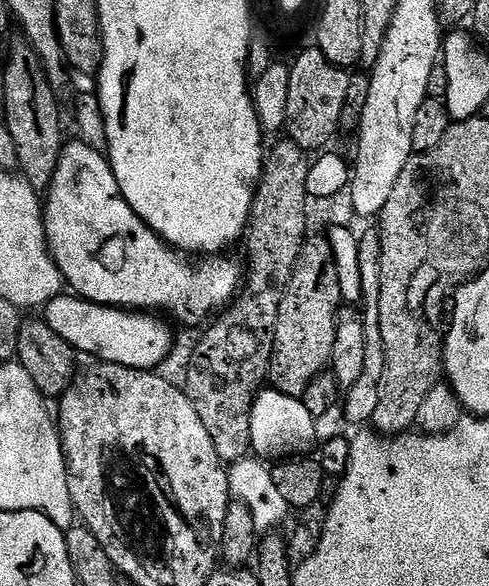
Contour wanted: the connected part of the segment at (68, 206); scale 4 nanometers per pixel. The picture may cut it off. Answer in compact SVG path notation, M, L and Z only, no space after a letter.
M67 146L62 150L58 158L58 164L56 165L56 173L52 177L49 188L44 195L46 243L50 247L50 256L56 261L56 265L60 269L65 286L69 288L77 298L87 299L90 303L99 303L105 307L133 309L139 313L150 313L155 309L159 312L171 311L182 323L198 323L201 319L206 318L206 320L209 320L215 313L221 312L223 309L231 306L231 304L235 302L236 296L239 294L240 288L244 283L244 271L240 266L239 260L237 263L234 259L222 259L226 257L217 254L199 258L199 263L190 264L191 256L189 254L179 251L177 247L171 247L169 243L165 243L165 241L146 224L146 220L141 219L138 212L132 209L128 196L122 191L122 184L116 181L116 177L112 173L109 158L107 158L103 152L93 151L93 149L88 146L77 146L78 147Z

